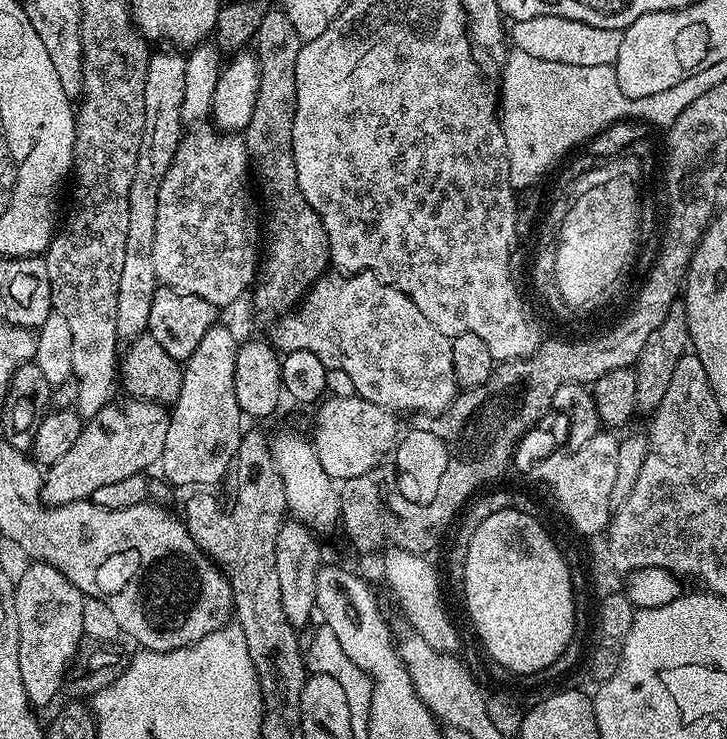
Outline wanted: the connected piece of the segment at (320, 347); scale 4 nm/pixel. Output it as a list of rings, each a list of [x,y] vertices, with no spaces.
[[[373,272],[323,275],[312,283],[312,288],[304,295],[303,300],[300,301],[298,310],[289,311],[287,314],[281,315],[277,320],[280,321],[273,326],[272,336],[270,335],[270,343],[273,348],[281,353],[293,352],[294,350],[310,350],[310,354],[314,354],[318,358],[318,362],[322,362],[325,368],[343,370],[350,377],[350,382],[354,382],[356,395],[361,396],[366,402],[374,402],[374,406],[382,406],[387,412],[393,414],[401,414],[400,412],[439,414],[444,412],[459,395],[460,387],[454,374],[451,337],[442,334],[438,330],[438,326],[434,326],[434,322],[430,322],[430,318],[426,318],[426,314],[422,314],[422,310],[418,310],[418,306],[414,306],[414,302],[407,294],[395,288],[393,284],[387,284],[385,280],[380,279]]]

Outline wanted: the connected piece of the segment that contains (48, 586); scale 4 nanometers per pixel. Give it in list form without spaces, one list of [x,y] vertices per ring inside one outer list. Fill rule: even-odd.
[[[32,562],[21,574],[16,586],[18,614],[18,666],[22,666],[22,686],[33,706],[48,704],[62,692],[66,673],[73,663],[77,648],[85,639],[82,630],[84,593],[54,566]]]

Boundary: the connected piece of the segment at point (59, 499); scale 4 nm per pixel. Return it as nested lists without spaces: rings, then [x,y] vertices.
[[[132,398],[127,402],[129,404],[125,408],[109,406],[91,417],[78,434],[78,442],[74,442],[74,446],[70,446],[70,450],[66,450],[66,454],[47,469],[42,489],[45,504],[51,506],[87,500],[98,486],[110,486],[110,482],[130,478],[130,474],[147,473],[151,464],[161,463],[169,409],[149,400]]]

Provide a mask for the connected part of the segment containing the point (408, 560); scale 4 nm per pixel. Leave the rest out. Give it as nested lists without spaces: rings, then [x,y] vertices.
[[[392,548],[384,560],[384,580],[392,591],[398,607],[404,611],[408,624],[413,633],[421,636],[434,650],[455,653],[460,640],[456,637],[456,628],[448,617],[448,608],[444,605],[444,592],[440,589],[440,576],[434,565],[424,554],[407,552],[401,548]]]

